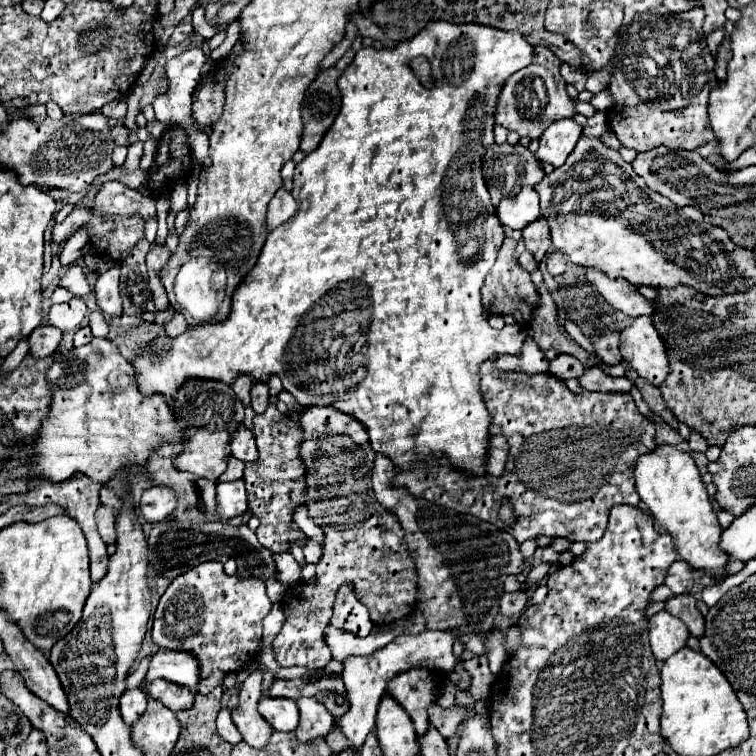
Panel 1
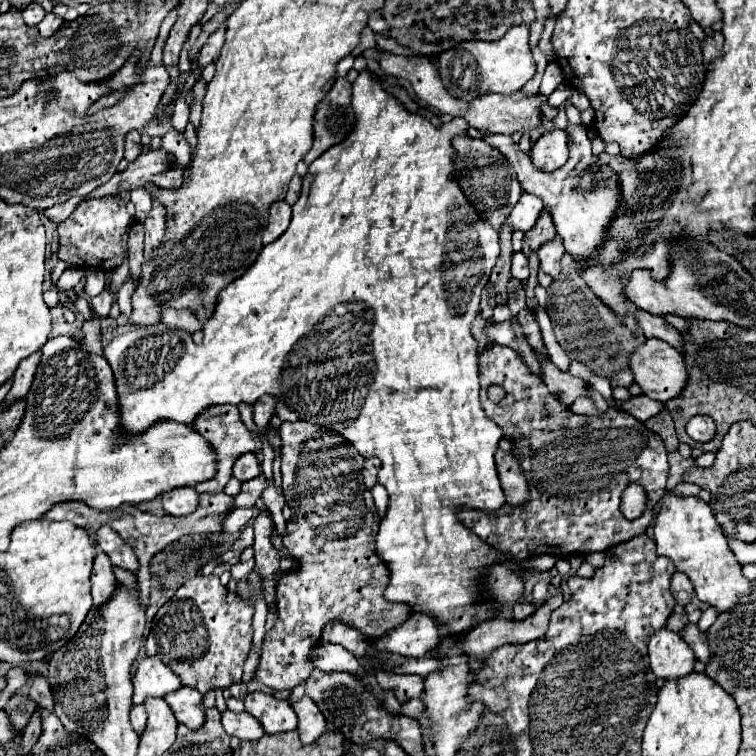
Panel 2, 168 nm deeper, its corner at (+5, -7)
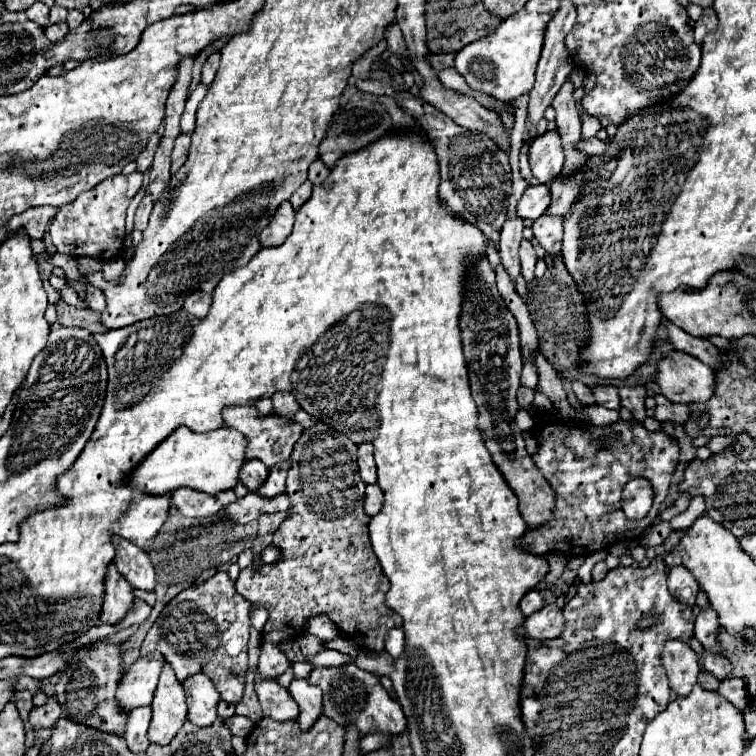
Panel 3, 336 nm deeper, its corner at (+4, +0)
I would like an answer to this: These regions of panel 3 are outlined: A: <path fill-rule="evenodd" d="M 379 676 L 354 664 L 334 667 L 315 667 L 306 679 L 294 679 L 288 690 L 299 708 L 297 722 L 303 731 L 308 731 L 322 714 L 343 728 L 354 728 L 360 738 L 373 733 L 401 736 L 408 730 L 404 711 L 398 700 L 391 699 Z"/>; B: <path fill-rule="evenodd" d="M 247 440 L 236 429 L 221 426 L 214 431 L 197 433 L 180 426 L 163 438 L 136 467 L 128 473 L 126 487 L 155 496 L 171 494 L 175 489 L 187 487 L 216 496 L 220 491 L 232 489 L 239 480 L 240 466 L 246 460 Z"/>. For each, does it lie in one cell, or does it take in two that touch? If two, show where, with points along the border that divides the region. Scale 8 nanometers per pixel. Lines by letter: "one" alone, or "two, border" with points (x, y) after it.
A: two, border (306, 680), (311, 684), (315, 684), (320, 689), (321, 706), (324, 713)
B: one

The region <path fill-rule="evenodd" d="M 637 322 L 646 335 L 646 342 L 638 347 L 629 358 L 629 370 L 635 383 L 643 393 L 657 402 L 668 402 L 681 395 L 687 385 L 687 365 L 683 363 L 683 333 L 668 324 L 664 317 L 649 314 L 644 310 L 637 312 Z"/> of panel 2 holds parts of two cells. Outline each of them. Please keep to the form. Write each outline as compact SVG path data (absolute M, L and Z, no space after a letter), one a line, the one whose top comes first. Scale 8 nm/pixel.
M639 310L637 312L637 322L646 335L646 339L657 338L657 340L667 342L670 346L679 350L680 353L683 352L683 333L668 324L664 317Z
M657 338L646 339L629 358L629 370L634 375L635 383L643 393L657 402L668 402L681 395L687 385L687 365L683 363L683 354L667 342Z

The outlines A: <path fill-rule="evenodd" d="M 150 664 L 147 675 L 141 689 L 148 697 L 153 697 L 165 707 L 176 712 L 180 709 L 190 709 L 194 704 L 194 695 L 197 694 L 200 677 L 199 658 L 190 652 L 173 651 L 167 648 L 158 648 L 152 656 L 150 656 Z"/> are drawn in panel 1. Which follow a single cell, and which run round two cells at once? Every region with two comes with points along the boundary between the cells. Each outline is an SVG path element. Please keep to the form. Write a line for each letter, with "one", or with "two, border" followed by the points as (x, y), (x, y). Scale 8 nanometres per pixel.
A: two, border (145, 680), (162, 678), (182, 684), (196, 691)

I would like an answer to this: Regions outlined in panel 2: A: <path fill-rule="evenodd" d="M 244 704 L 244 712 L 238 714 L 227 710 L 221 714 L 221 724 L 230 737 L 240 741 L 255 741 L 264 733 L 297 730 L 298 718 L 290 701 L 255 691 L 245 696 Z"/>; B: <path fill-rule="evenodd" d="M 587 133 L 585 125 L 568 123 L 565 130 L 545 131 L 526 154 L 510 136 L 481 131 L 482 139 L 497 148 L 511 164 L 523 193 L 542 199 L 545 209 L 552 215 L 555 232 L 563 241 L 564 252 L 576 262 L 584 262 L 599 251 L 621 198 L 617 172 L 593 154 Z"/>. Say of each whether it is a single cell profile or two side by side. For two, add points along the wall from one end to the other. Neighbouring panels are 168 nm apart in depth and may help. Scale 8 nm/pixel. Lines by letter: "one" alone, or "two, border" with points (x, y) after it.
A: two, border (244, 711), (247, 711), (261, 725), (264, 732)
B: two, border (565, 130), (568, 155), (565, 163), (557, 169), (542, 171), (531, 162), (529, 153)

